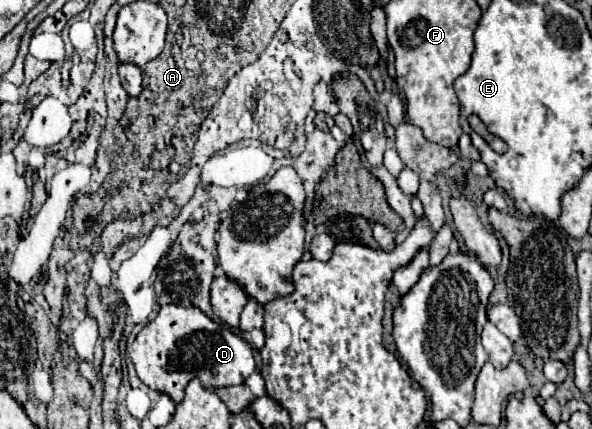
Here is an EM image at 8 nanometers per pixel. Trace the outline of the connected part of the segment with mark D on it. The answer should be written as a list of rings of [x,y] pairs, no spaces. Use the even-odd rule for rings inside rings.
[[[177,304],[161,306],[157,318],[137,334],[129,348],[129,356],[139,380],[149,388],[167,394],[175,404],[183,400],[185,384],[191,378],[199,378],[203,388],[217,388],[243,384],[245,378],[255,372],[253,350],[245,340],[241,340],[241,336],[215,324],[199,308],[183,308]],[[165,326],[175,326],[169,338]]]

